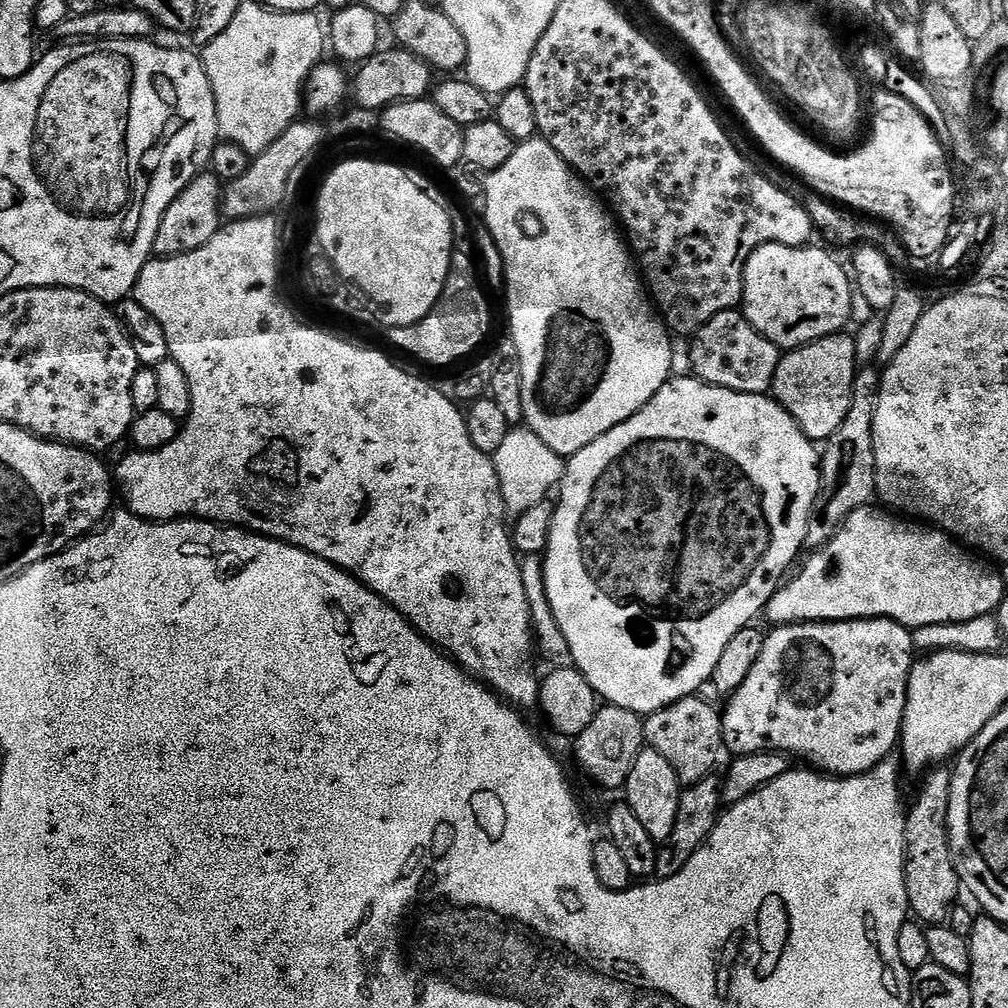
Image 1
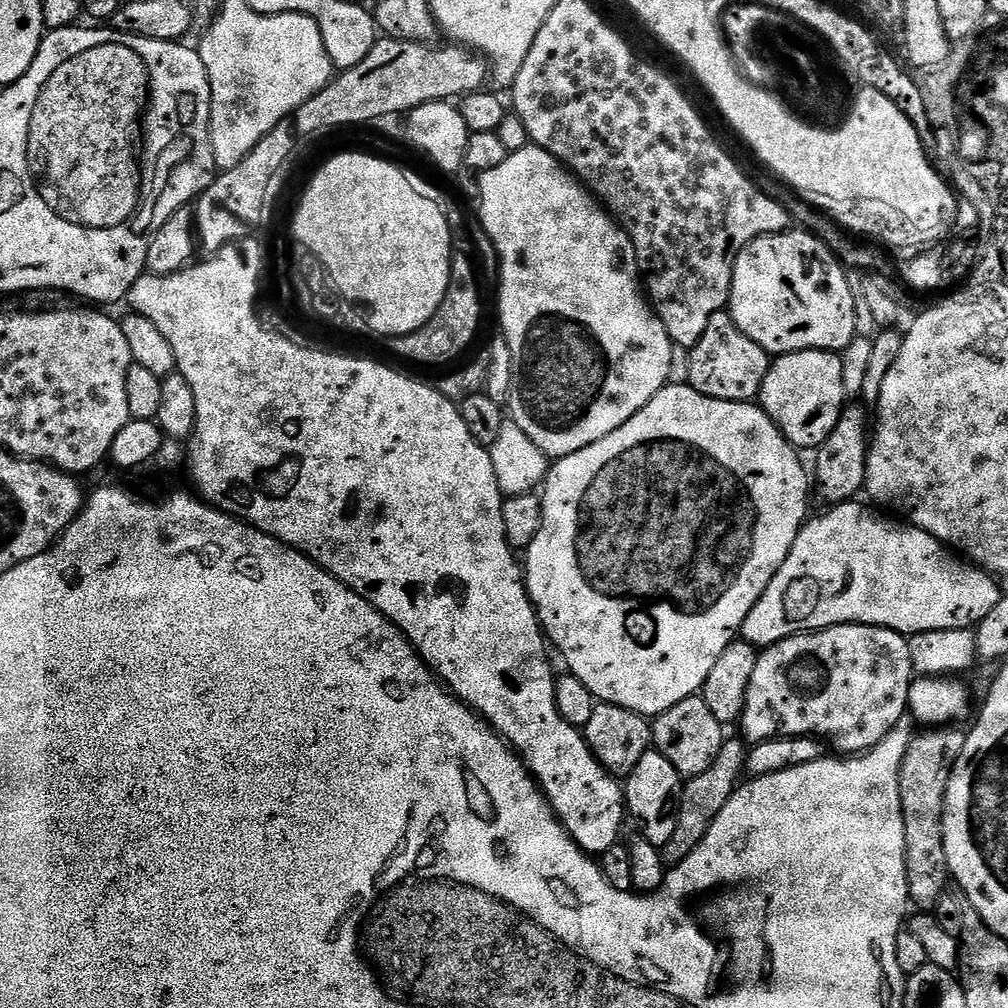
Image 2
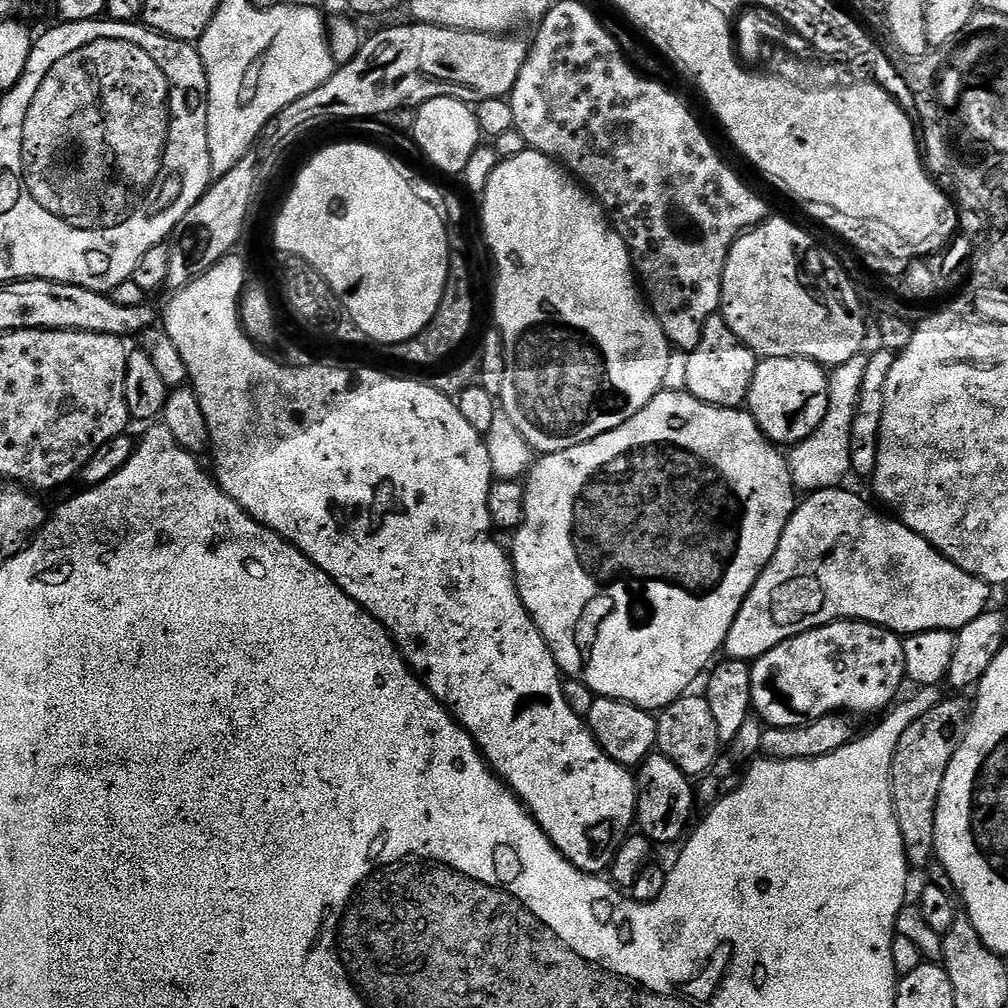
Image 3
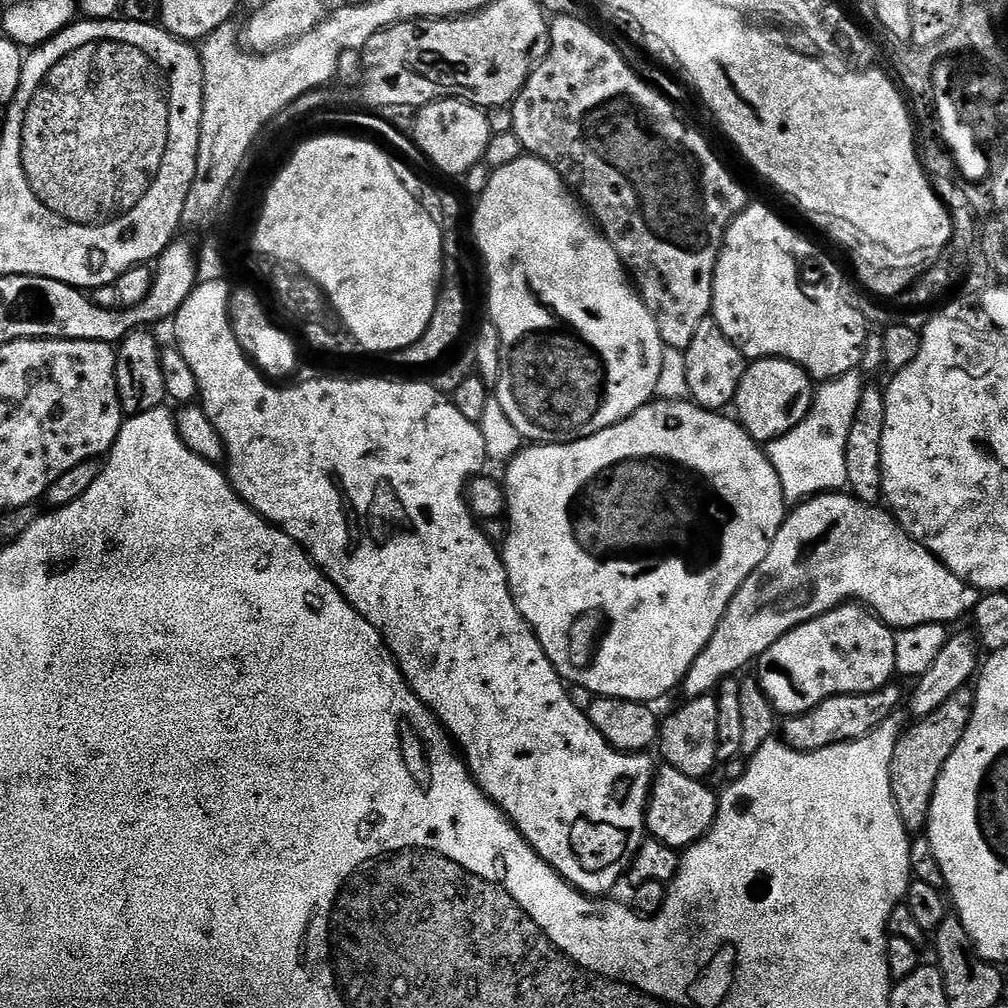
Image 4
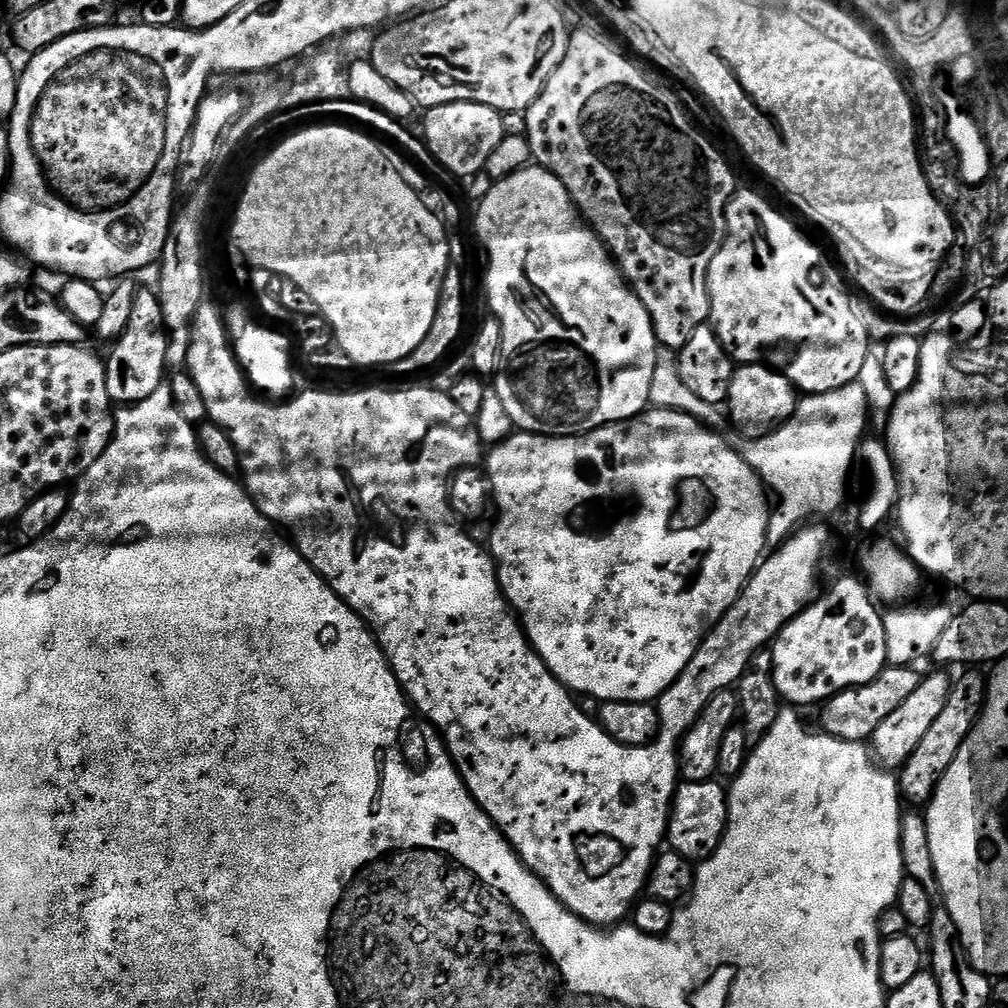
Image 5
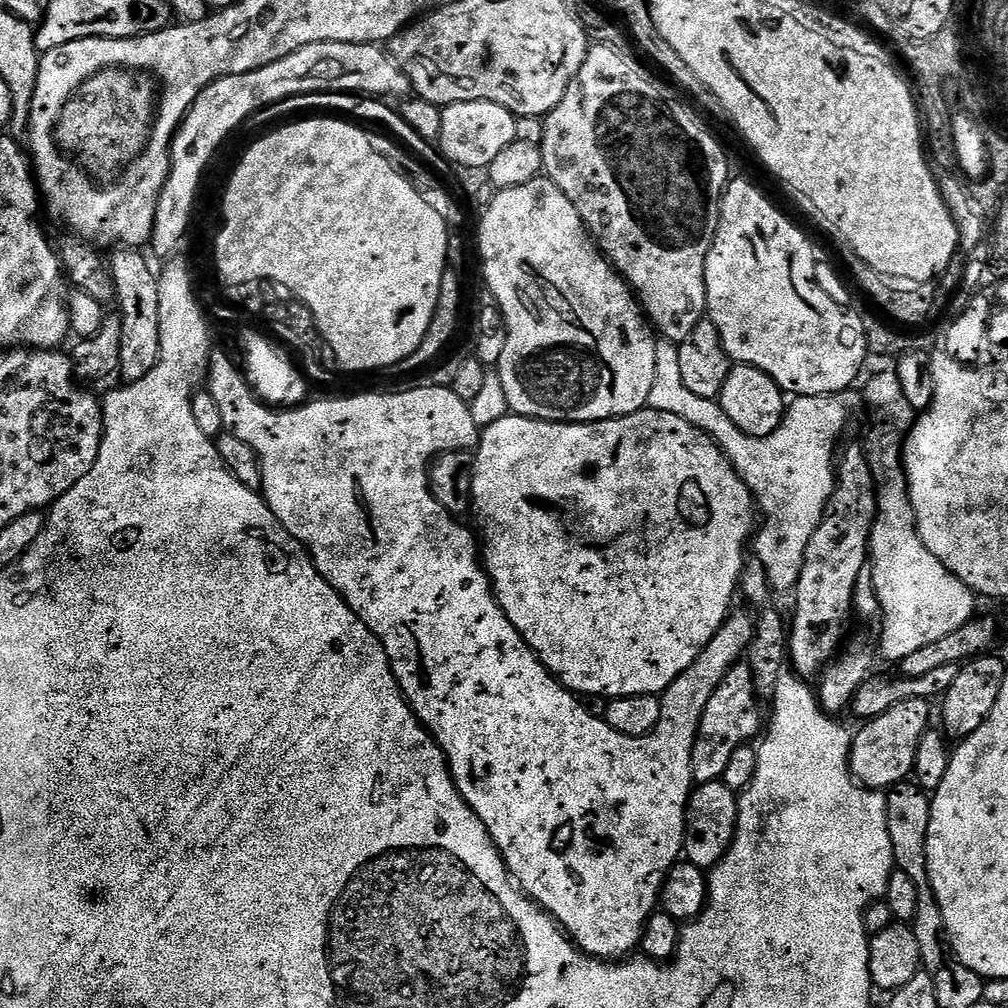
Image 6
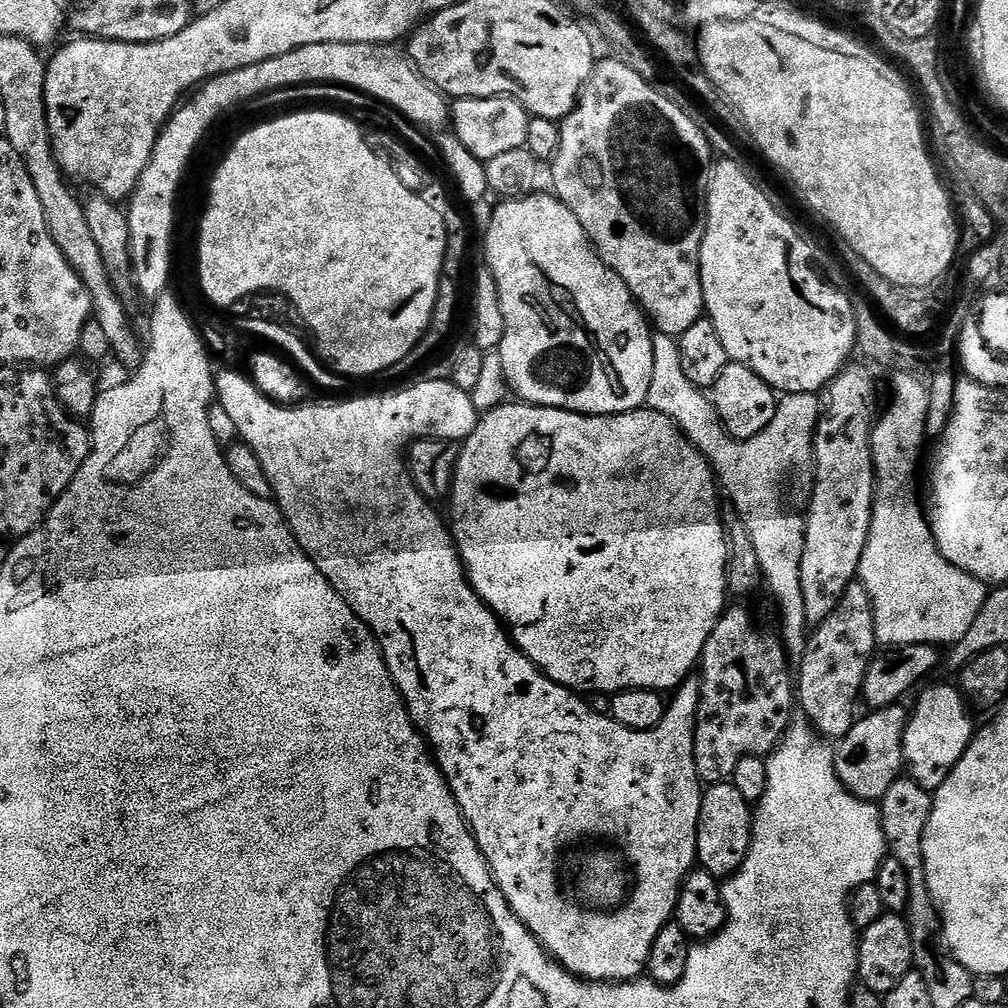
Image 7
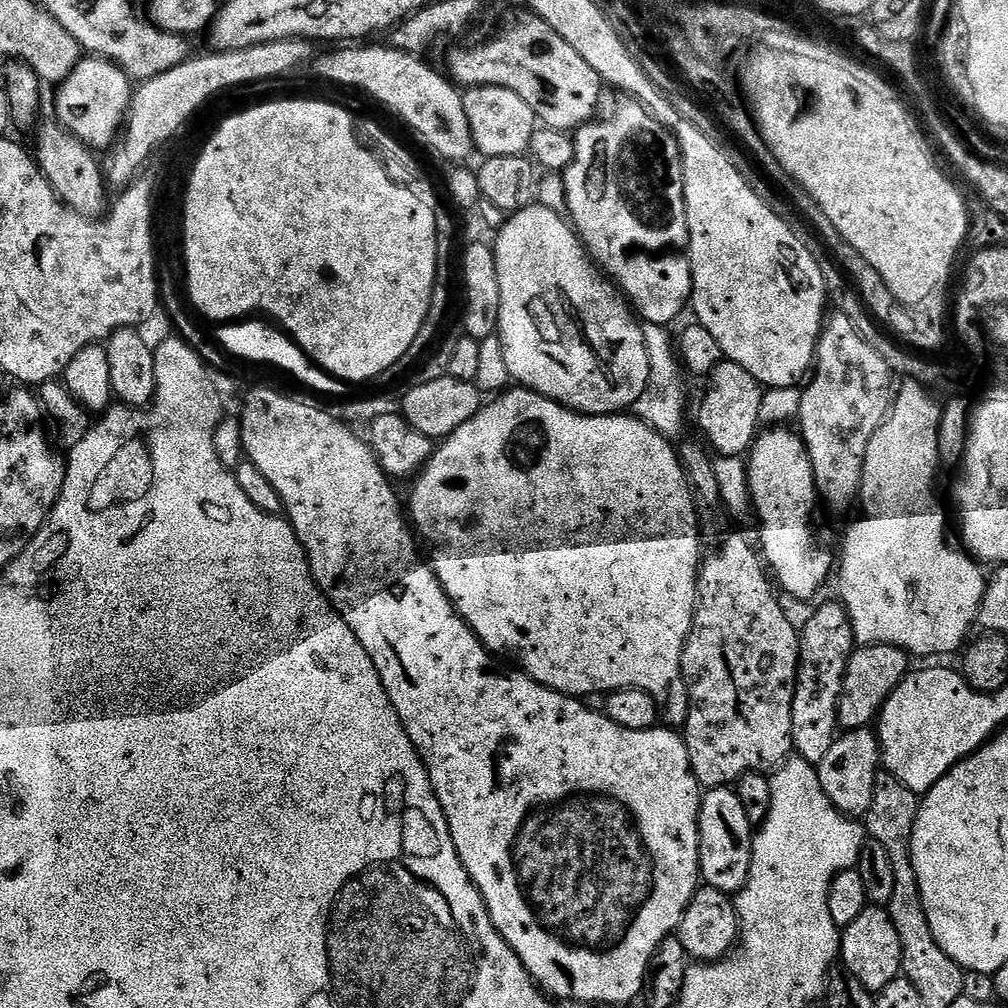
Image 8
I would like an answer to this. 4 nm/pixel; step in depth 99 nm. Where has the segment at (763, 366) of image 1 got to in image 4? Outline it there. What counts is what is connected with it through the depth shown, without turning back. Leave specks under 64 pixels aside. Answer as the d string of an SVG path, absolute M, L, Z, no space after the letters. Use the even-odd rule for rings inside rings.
M709 318L702 322L702 326L698 326L698 331L694 333L694 342L690 342L690 346L683 349L683 353L686 358L686 382L691 403L696 404L699 408L707 408L709 412L720 412L727 409L724 407L727 404L729 407L735 401L746 367L746 357L738 350L738 346L734 346L734 342L730 342L730 338L722 334L715 320Z

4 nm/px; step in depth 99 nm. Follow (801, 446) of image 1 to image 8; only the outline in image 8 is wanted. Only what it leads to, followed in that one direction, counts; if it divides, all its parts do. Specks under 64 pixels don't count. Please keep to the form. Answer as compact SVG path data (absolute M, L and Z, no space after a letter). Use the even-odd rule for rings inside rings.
M523 386L505 390L489 400L492 401L489 404L487 401L473 420L452 432L441 443L444 445L433 451L432 459L415 477L412 493L406 496L410 523L419 539L432 547L430 567L452 599L456 613L474 630L489 653L516 659L531 680L565 696L583 698L595 692L611 694L623 688L637 688L657 698L670 695L676 679L681 679L684 647L696 620L702 563L701 513L677 445L672 445L665 433L635 415L585 416Z

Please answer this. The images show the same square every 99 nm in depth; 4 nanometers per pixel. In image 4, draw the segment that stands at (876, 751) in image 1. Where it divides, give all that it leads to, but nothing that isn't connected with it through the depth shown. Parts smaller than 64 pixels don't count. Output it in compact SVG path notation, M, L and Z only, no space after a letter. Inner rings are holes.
M849 602L778 638L778 642L774 642L770 650L760 655L755 665L757 668L754 676L759 681L766 698L781 717L797 716L814 710L814 706L818 706L818 702L826 702L826 698L834 698L842 694L870 694L893 683L897 675L895 645L896 632L893 629L877 616L873 616L867 608L855 602Z

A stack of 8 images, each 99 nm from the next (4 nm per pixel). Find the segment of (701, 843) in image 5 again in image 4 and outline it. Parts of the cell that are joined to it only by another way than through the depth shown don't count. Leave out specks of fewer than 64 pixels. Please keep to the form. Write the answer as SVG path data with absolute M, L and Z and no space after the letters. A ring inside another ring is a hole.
M657 767L652 778L652 792L648 795L647 835L677 850L700 841L712 828L718 803L717 793L712 793L706 785L704 780L686 778L682 770Z

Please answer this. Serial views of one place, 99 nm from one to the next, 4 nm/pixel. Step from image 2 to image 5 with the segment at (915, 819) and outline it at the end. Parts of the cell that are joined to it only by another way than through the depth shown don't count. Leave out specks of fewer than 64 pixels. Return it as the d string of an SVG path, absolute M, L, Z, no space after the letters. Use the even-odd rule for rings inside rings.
M964 670L952 681L952 689L946 698L946 706L942 706L942 714L922 734L922 742L918 742L918 748L910 754L910 758L904 763L903 768L898 772L898 783L900 794L909 805L924 806L932 799L936 792L936 784L942 774L954 762L962 742L968 740L968 735L974 730L974 726L980 721L980 713L984 711L984 702L988 699L989 681L983 676L980 670Z

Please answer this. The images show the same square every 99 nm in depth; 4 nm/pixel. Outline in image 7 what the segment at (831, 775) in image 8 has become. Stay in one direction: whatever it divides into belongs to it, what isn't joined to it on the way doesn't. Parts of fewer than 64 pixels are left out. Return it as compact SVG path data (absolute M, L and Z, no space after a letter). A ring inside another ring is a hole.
M898 703L889 708L869 711L869 716L860 716L851 730L835 745L834 759L840 785L859 800L879 802L886 790L890 790L890 786L894 786L894 782L901 779L905 771L904 731L910 712L904 707L903 703Z

